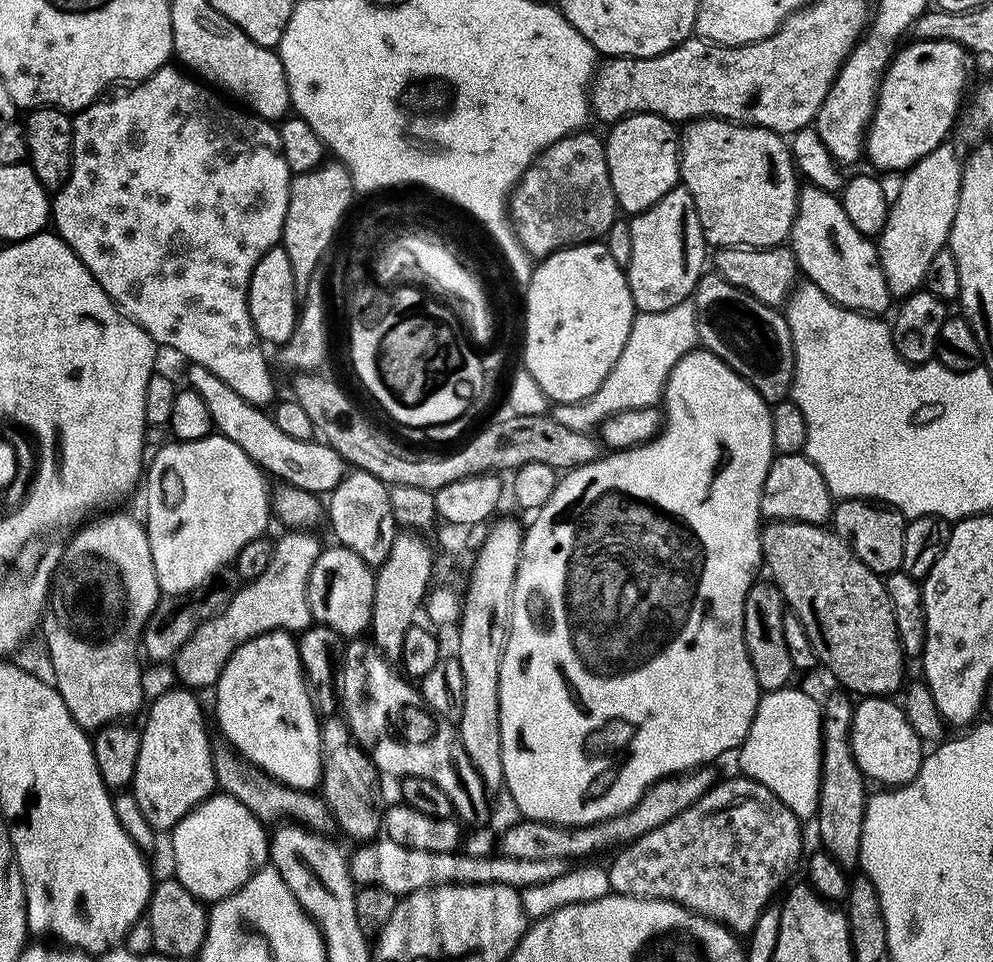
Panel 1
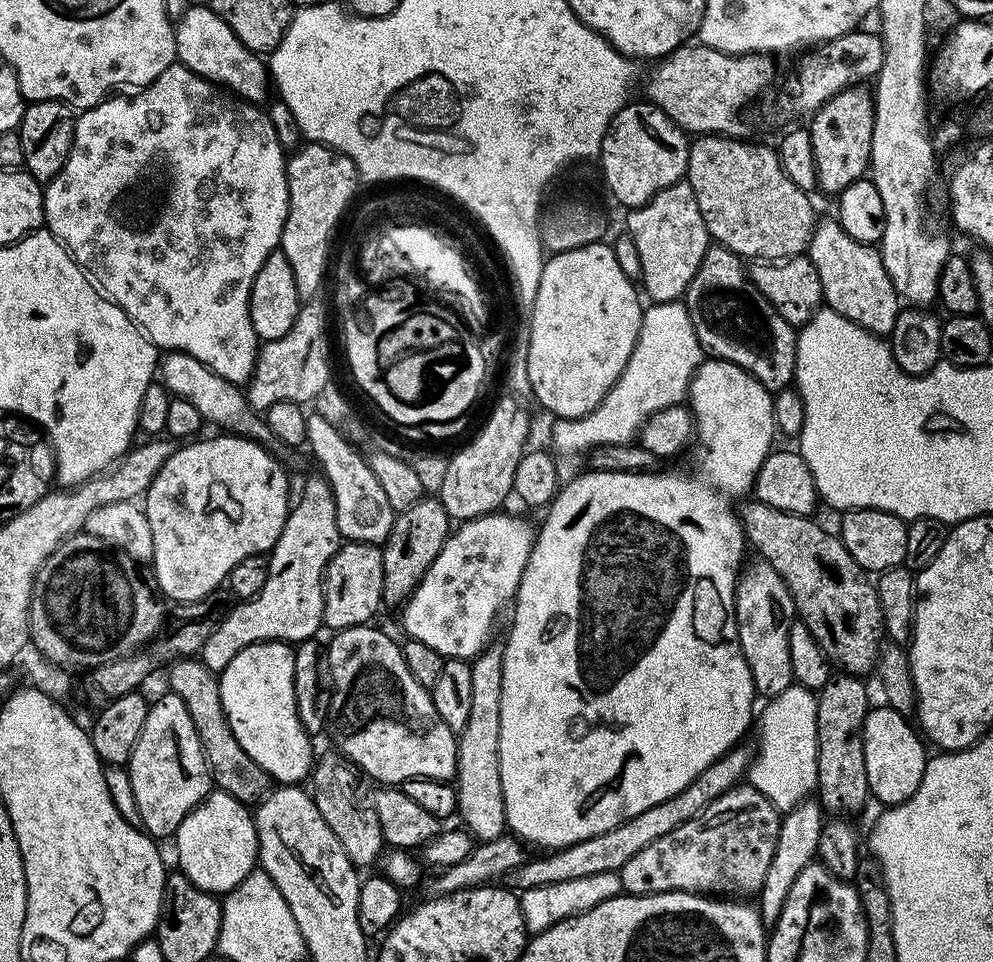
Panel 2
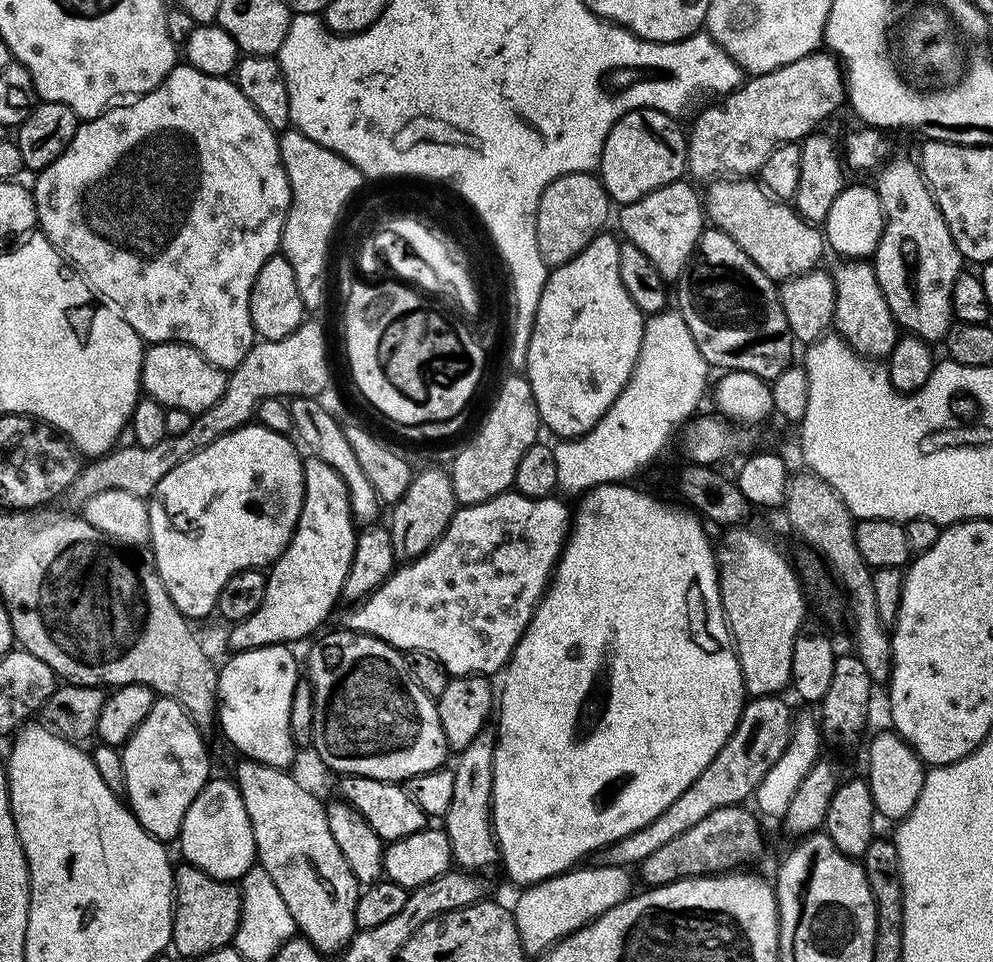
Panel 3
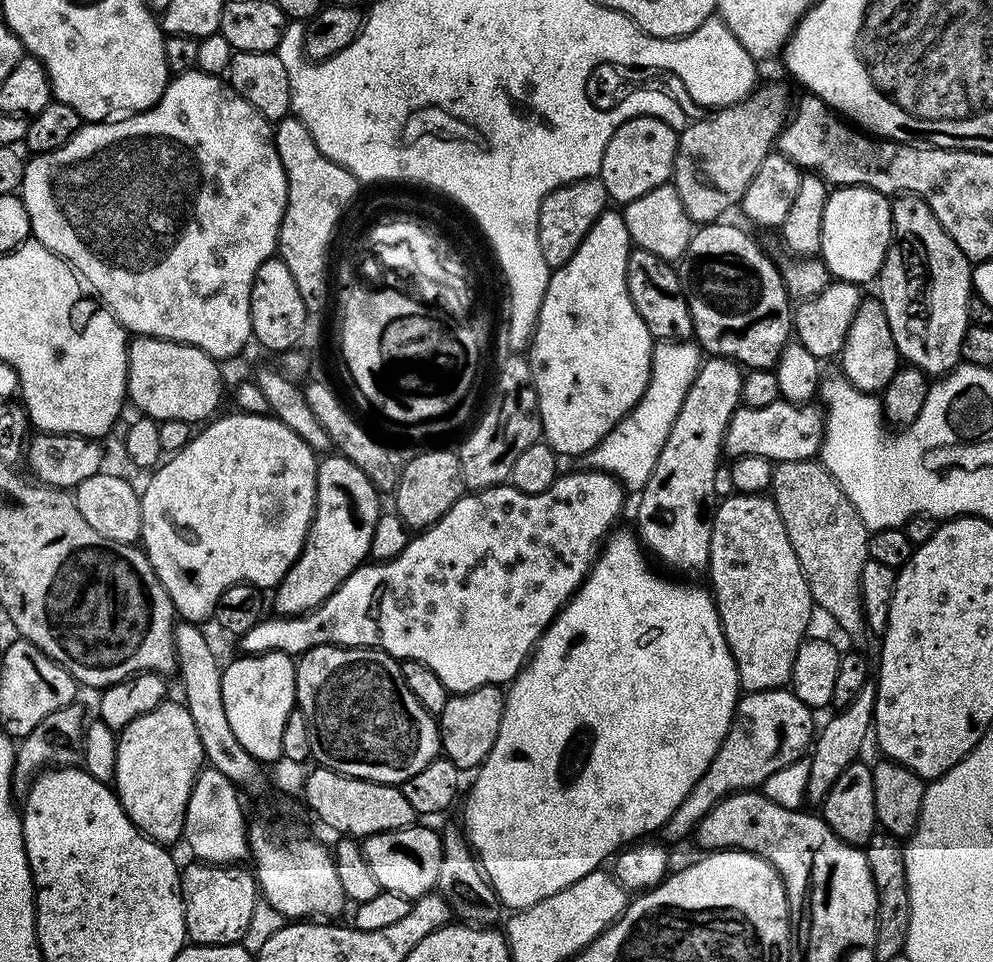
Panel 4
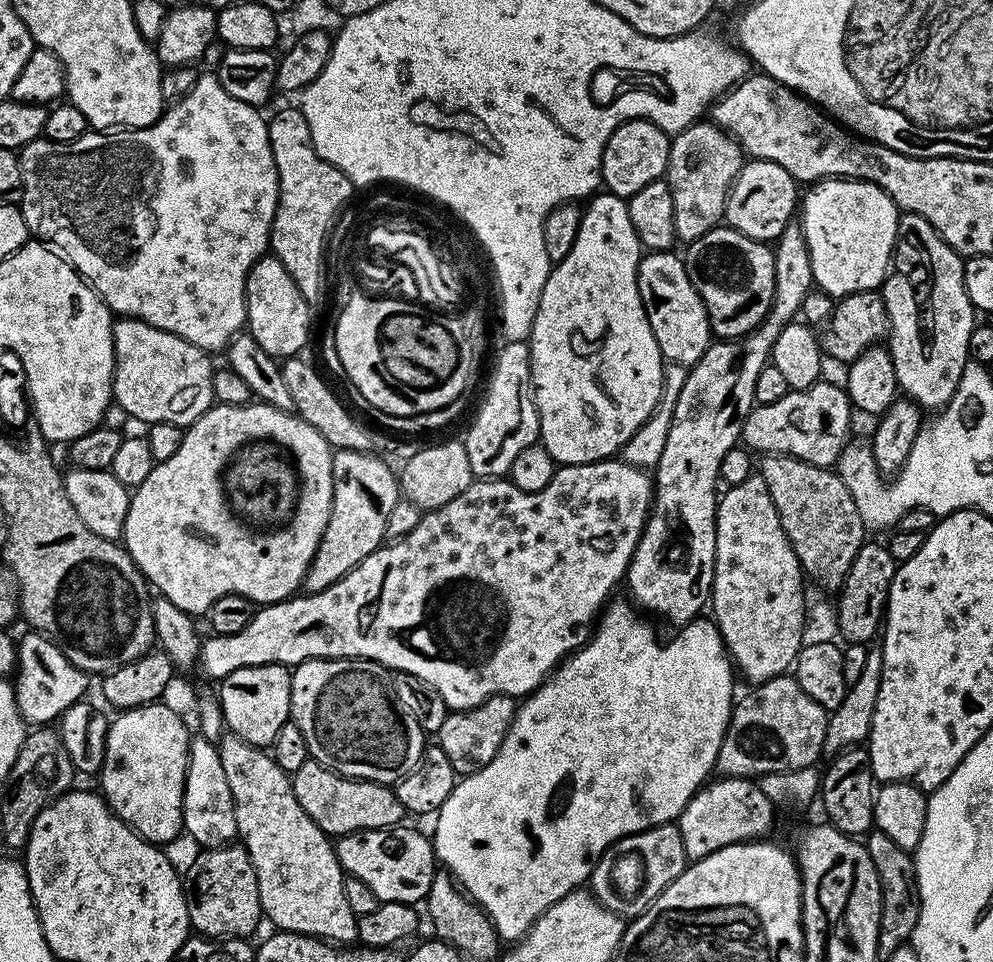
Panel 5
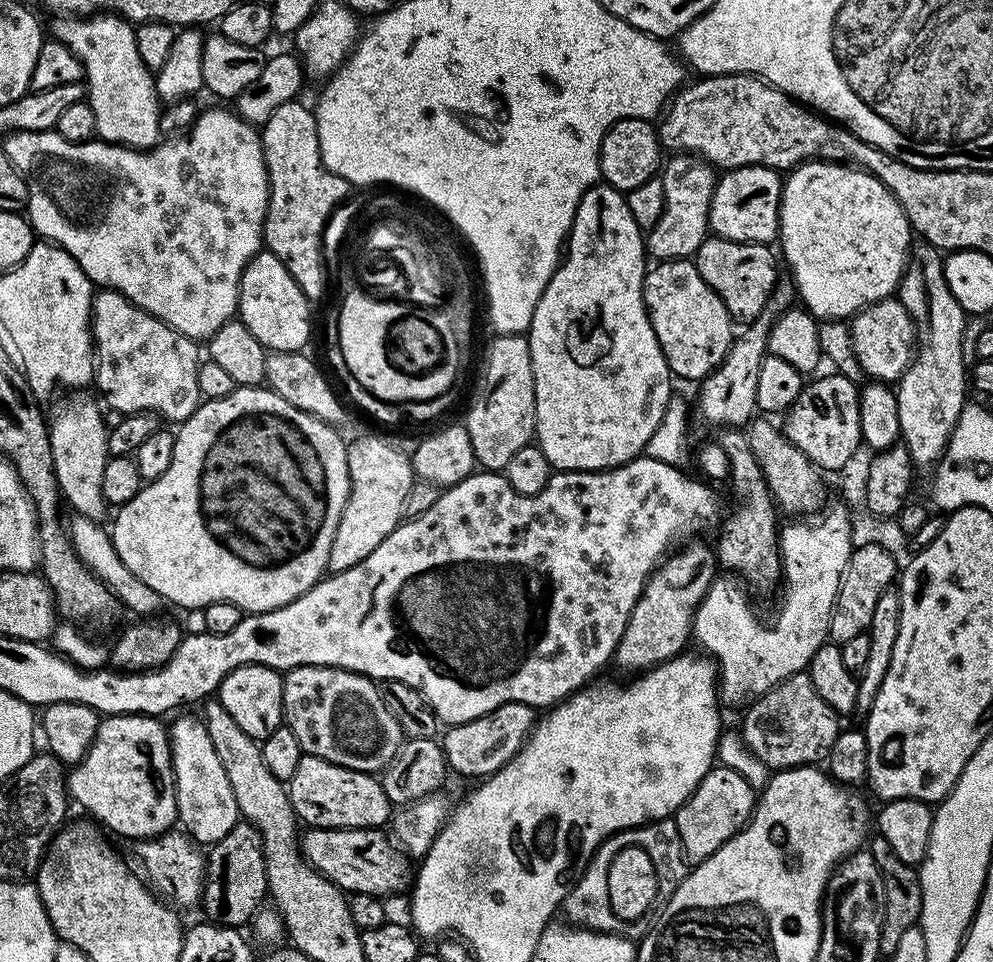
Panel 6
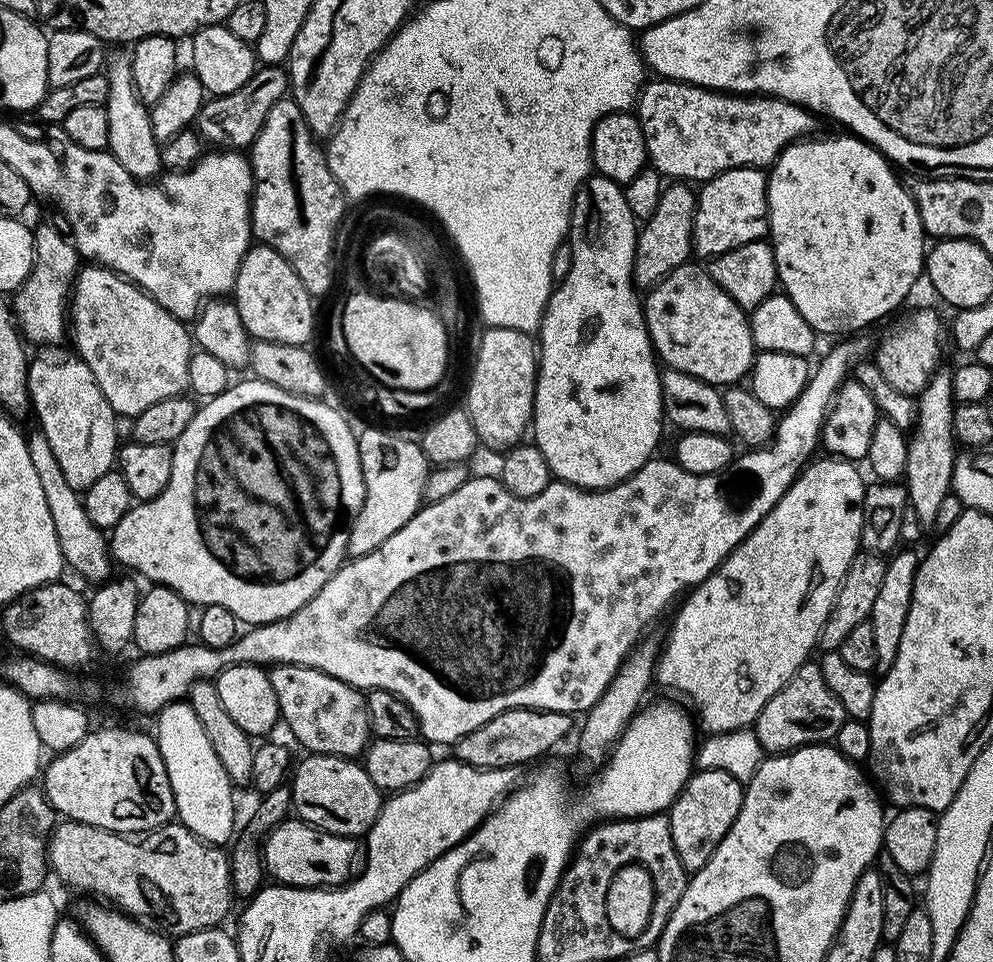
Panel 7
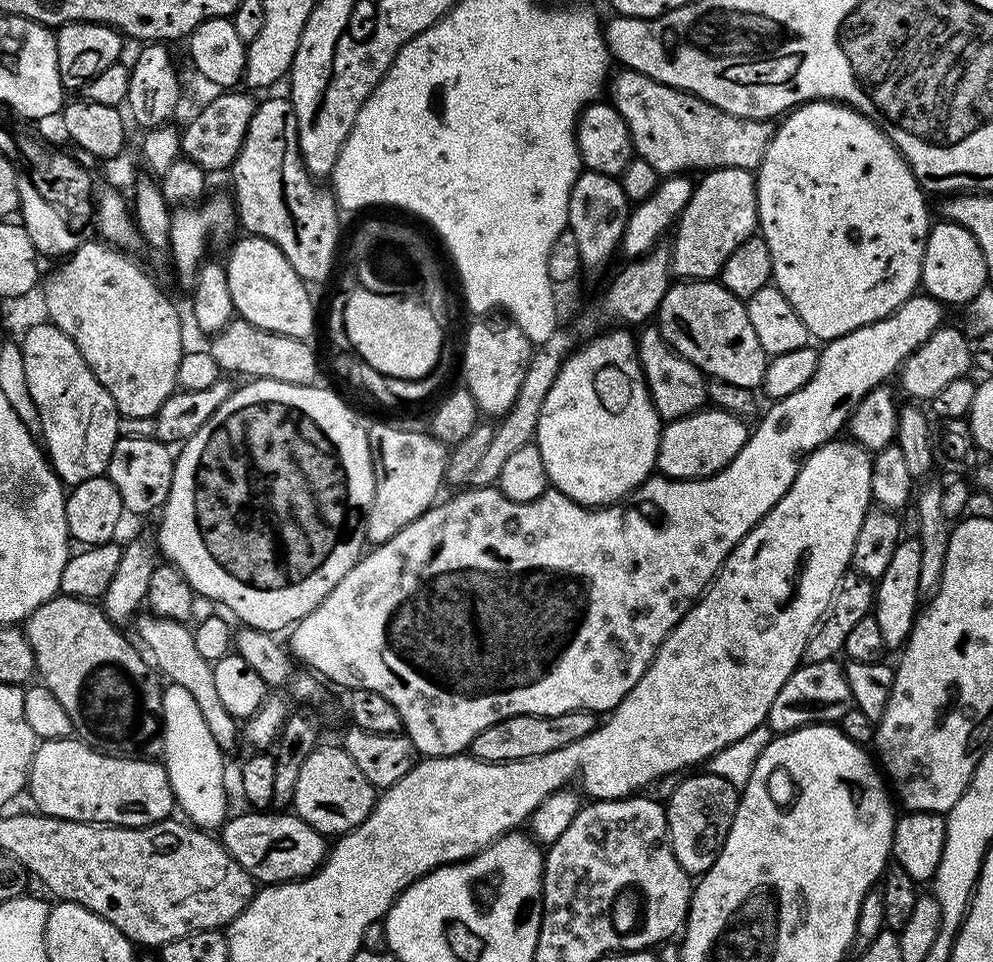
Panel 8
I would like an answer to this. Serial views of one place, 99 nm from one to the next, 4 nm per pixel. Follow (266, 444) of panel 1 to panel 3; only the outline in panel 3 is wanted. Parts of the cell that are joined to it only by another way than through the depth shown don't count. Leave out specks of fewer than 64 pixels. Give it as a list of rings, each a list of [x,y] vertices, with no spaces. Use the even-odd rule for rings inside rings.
[[[153,344],[145,351],[140,387],[147,399],[158,401],[165,409],[181,408],[193,414],[205,412],[214,406],[214,402],[218,402],[218,398],[222,398],[227,385],[225,369],[213,366],[188,344]]]

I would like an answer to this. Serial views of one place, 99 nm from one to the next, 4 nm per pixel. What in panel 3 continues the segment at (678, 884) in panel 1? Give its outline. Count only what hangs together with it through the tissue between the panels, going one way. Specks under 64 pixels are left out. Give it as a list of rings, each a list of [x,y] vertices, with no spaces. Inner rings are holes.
[[[737,806],[714,810],[714,814],[702,818],[698,826],[686,830],[686,834],[681,834],[667,846],[661,846],[655,854],[650,854],[650,858],[646,858],[638,866],[645,885],[648,888],[661,888],[663,884],[672,884],[681,878],[727,874],[743,869],[751,860],[758,859],[764,852],[764,836],[760,833],[761,821],[757,813],[749,808]]]

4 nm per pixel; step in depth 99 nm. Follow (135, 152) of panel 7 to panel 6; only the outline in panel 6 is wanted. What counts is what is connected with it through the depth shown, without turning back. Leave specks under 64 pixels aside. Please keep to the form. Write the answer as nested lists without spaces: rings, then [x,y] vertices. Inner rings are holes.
[[[97,14],[87,18],[53,19],[51,35],[61,40],[84,67],[86,99],[94,110],[96,136],[126,148],[154,148],[161,139],[162,102],[156,97],[154,73],[138,54],[136,29],[121,16]]]

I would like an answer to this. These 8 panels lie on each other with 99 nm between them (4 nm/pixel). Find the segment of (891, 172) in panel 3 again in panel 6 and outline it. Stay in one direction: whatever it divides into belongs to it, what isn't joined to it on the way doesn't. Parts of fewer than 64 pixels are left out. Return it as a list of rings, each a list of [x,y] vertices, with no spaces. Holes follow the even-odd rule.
[[[913,243],[908,267],[904,269],[904,277],[900,280],[898,299],[902,302],[902,306],[906,306],[910,318],[916,323],[917,334],[912,365],[900,375],[894,388],[898,402],[900,440],[917,469],[928,467],[931,469],[939,464],[941,458],[944,457],[944,452],[952,437],[952,431],[956,428],[956,423],[966,403],[964,395],[970,392],[970,372],[966,364],[964,368],[964,320],[966,321],[966,314],[962,310],[962,306],[958,306],[954,294],[950,294],[950,286],[946,286],[944,256],[933,244]]]

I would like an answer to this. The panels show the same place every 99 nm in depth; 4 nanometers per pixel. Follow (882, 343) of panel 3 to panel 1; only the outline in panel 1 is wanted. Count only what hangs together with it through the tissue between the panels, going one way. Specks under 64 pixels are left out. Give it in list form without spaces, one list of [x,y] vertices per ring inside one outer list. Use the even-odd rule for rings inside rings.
[[[811,186],[800,188],[796,217],[790,237],[797,269],[807,283],[818,286],[824,296],[855,312],[884,314],[894,297],[880,265],[877,245],[854,227],[839,195]]]

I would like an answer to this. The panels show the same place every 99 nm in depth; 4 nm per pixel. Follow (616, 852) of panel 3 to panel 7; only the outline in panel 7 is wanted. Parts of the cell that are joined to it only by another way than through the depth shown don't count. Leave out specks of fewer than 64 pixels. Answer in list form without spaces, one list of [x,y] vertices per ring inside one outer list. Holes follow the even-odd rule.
[[[809,662],[793,674],[790,683],[782,686],[782,690],[778,690],[778,694],[774,694],[766,706],[762,706],[754,731],[765,753],[779,754],[802,746],[835,741],[838,729],[846,719],[846,710],[842,710],[842,702],[830,694],[830,686],[826,686],[822,678],[819,663]]]

